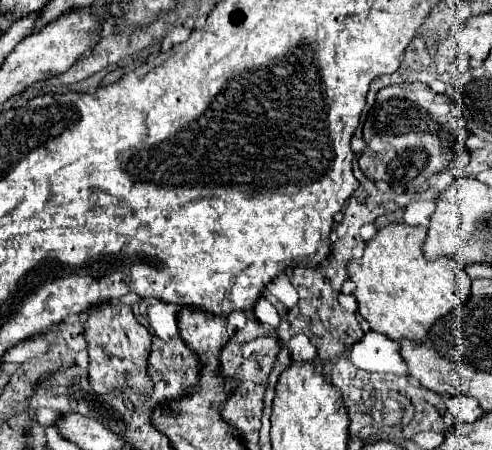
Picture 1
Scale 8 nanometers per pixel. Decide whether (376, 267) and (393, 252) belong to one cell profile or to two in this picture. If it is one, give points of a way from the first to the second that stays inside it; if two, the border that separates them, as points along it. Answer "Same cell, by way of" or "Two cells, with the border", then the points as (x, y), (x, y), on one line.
Same cell, by way of (389, 261)

